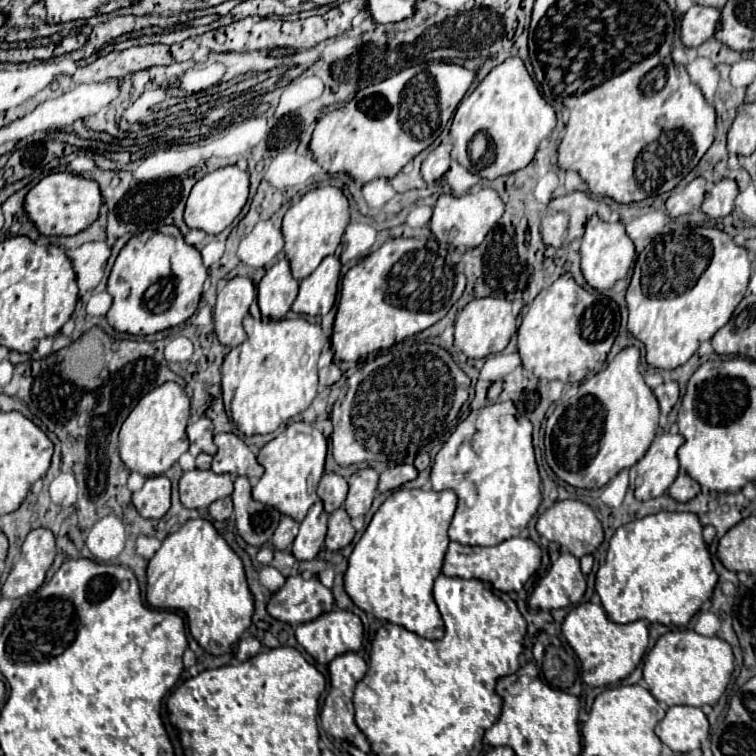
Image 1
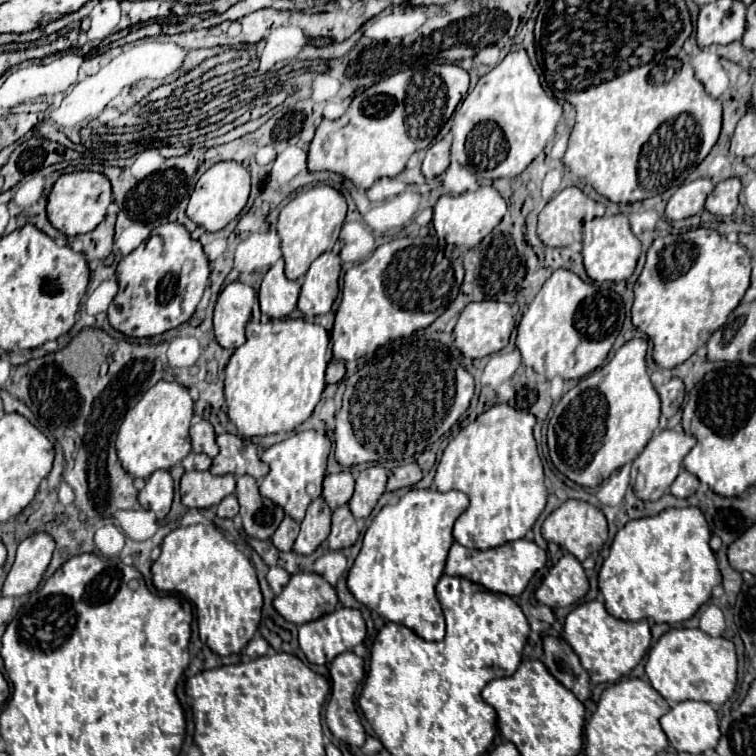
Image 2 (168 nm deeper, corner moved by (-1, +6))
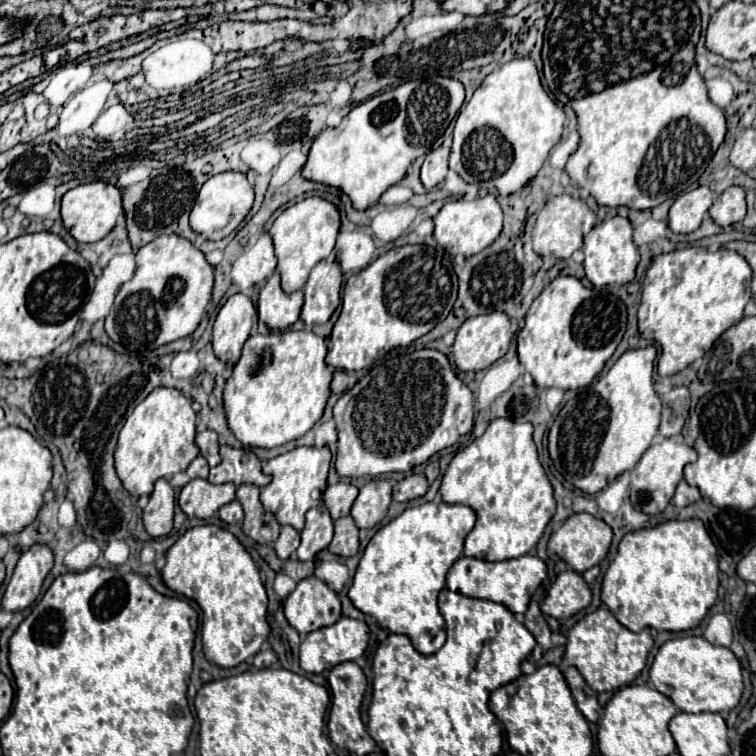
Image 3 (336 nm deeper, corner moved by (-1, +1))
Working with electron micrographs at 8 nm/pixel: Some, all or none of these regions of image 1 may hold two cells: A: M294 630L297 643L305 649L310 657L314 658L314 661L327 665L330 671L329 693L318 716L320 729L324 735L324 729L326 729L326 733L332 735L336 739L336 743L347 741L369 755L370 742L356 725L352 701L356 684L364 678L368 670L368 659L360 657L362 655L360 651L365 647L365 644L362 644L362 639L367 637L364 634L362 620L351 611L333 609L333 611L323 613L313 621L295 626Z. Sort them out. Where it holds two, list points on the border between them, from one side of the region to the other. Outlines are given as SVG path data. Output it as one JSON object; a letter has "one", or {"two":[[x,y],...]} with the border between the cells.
{"A":{"two":[[359,652],[348,651],[339,654],[328,666]]}}

